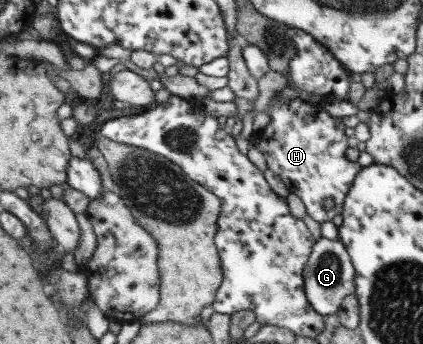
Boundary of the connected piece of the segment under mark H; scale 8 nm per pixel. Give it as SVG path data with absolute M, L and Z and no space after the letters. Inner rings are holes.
M277 92L270 99L267 112L269 112L271 121L255 134L254 147L263 154L266 168L277 174L289 192L295 194L305 205L307 216L310 216L315 222L331 221L335 214L341 214L343 199L360 169L357 161L351 162L345 158L344 152L347 148L347 136L343 134L345 127L340 123L338 117L329 116L324 109L319 110L299 98L289 101L289 103L273 103L273 99L279 94L280 92ZM323 200L331 200L333 208L325 210Z

